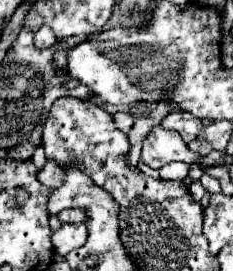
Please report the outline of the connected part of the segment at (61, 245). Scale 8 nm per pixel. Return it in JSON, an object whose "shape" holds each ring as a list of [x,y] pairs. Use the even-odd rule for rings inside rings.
{"shape":[[[61,225],[51,235],[51,243],[57,255],[67,255],[73,249],[79,249],[87,241],[85,225]]]}

